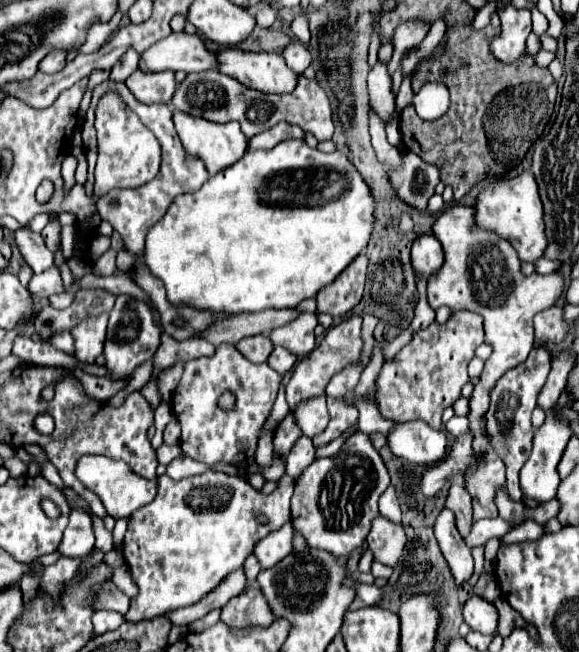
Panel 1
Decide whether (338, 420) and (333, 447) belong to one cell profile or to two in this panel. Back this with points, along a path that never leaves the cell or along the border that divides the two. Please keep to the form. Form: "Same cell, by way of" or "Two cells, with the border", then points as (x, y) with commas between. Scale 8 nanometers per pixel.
Two cells, with the border (316, 448), (329, 444), (331, 441), (335, 440), (336, 438), (339, 438), (345, 431), (356, 426)

